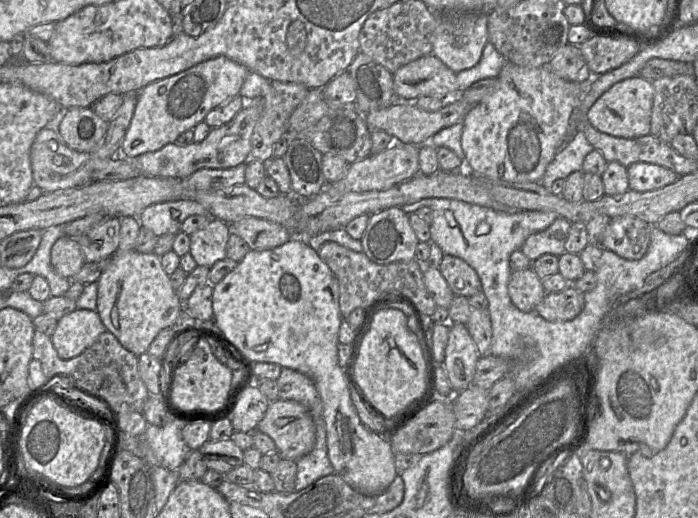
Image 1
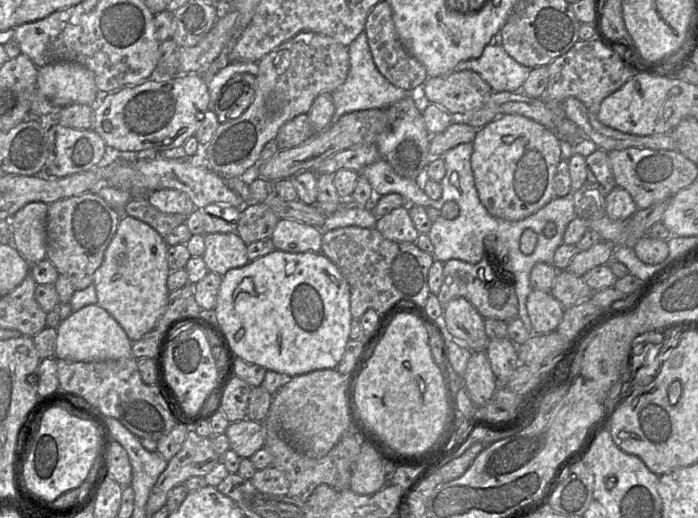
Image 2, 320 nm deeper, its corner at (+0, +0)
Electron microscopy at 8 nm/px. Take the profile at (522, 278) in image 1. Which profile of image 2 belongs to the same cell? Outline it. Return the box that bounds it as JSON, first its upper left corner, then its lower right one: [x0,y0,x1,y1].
[526,290,565,335]

